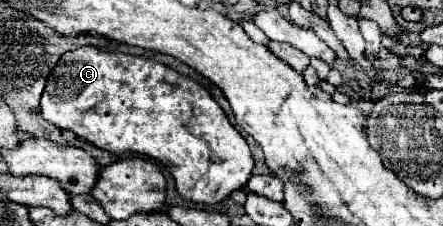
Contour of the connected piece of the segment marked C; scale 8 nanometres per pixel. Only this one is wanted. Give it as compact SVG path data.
M79 47L63 53L47 79L41 97L41 115L59 129L69 129L99 149L111 153L139 153L155 159L173 175L177 193L193 203L219 203L233 191L243 189L251 177L251 149L243 135L229 123L225 111L217 105L211 93L197 81L179 75L153 59L95 47Z

